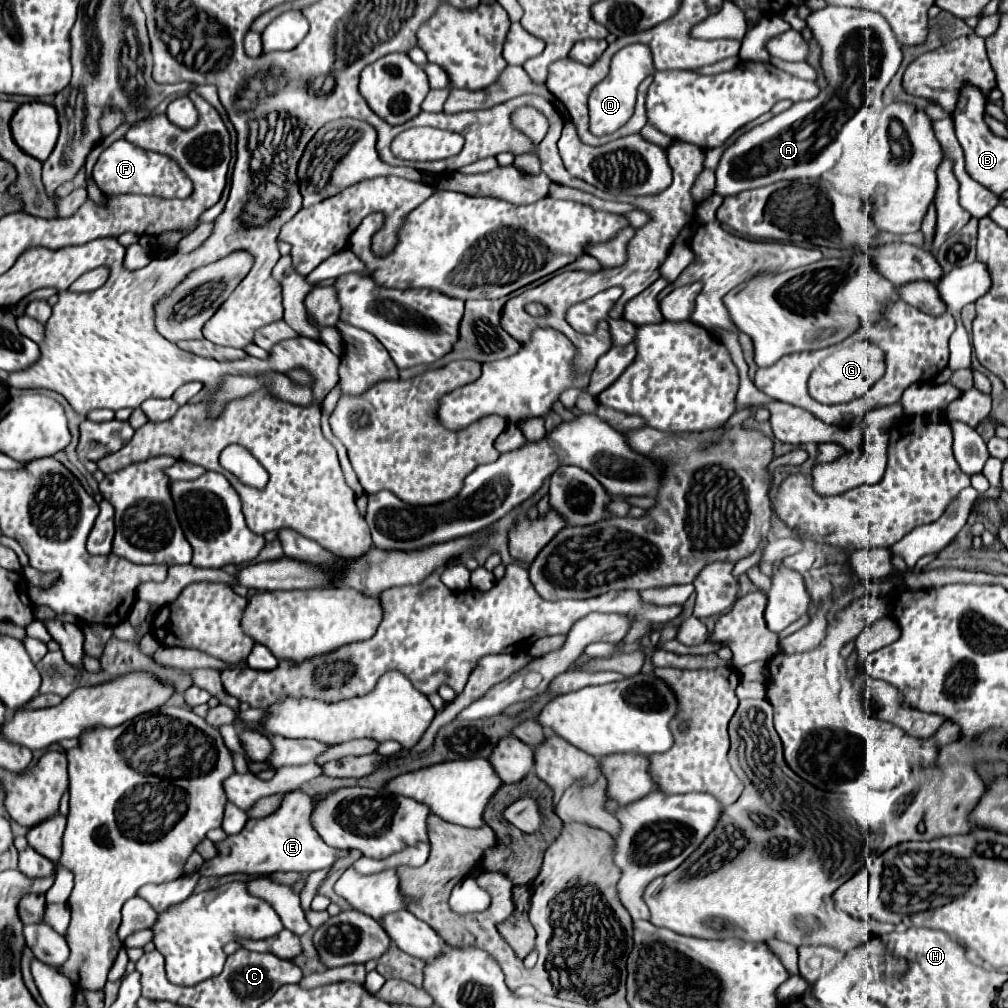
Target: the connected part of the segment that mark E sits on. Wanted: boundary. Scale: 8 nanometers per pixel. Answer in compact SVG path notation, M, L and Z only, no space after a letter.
M301 791L285 793L281 807L265 819L249 819L245 829L237 835L227 837L217 843L219 855L209 859L201 867L201 875L205 877L221 877L229 873L247 873L247 875L269 875L275 871L299 871L311 873L319 869L331 869L335 861L349 855L349 851L333 851L333 847L325 845L325 841L317 835L311 825L311 797Z

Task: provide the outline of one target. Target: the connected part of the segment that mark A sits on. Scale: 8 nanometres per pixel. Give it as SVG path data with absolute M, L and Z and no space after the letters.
M829 5L813 11L807 17L807 27L821 45L821 65L831 89L823 89L815 99L801 101L743 133L719 161L715 193L727 197L785 179L821 177L839 159L833 143L845 123L855 115L859 115L859 121L871 121L881 113L881 93L901 65L901 45L893 37L889 23L867 9Z

